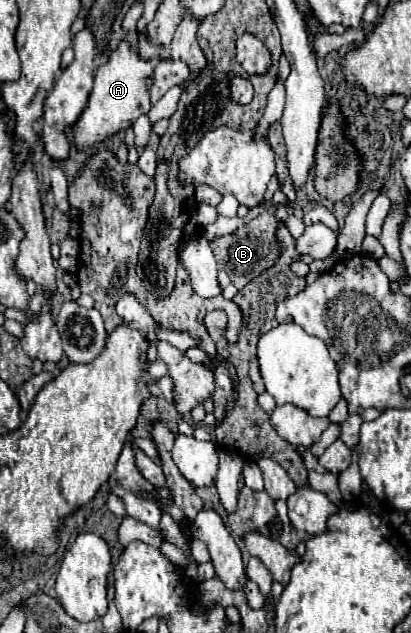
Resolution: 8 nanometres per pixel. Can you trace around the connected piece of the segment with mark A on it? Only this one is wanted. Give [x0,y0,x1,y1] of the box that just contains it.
[73,41,157,149]

